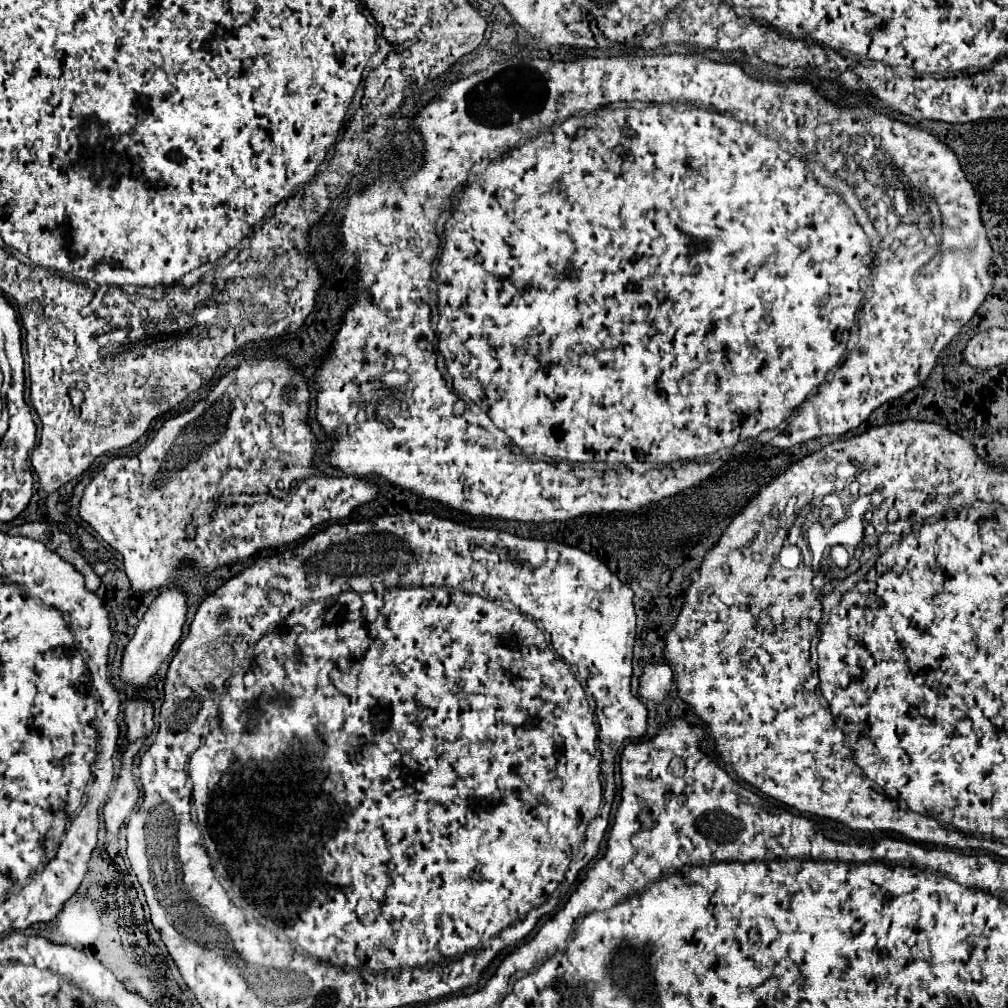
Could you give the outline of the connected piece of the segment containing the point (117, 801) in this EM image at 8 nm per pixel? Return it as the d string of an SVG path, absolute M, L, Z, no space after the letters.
M143 738L139 742L127 744L127 750L122 755L122 768L115 791L103 809L106 829L115 835L120 833L123 821L131 815L140 798L132 770L135 754L143 744Z

